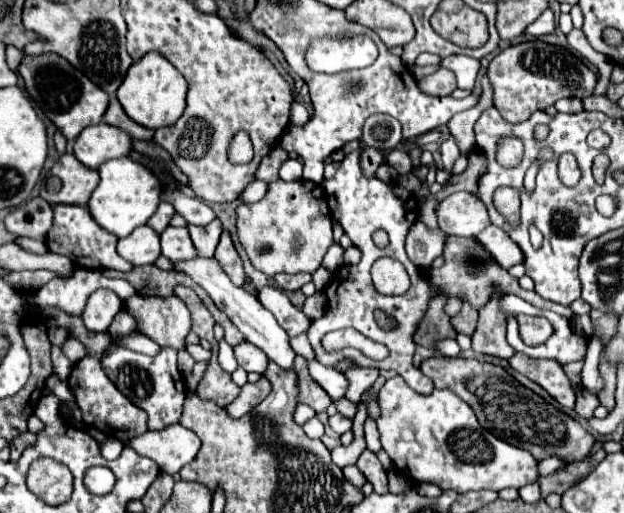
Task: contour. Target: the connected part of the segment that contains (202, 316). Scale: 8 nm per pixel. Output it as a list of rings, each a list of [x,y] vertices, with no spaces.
[[[177,286],[175,288],[175,294],[179,298],[183,298],[183,302],[187,304],[187,308],[191,310],[191,318],[195,318],[195,330],[203,330],[203,328],[209,330],[209,324],[207,322],[211,322],[211,326],[213,326],[213,316],[209,314],[209,310],[203,306],[203,302],[199,300],[199,296],[191,288]]]

